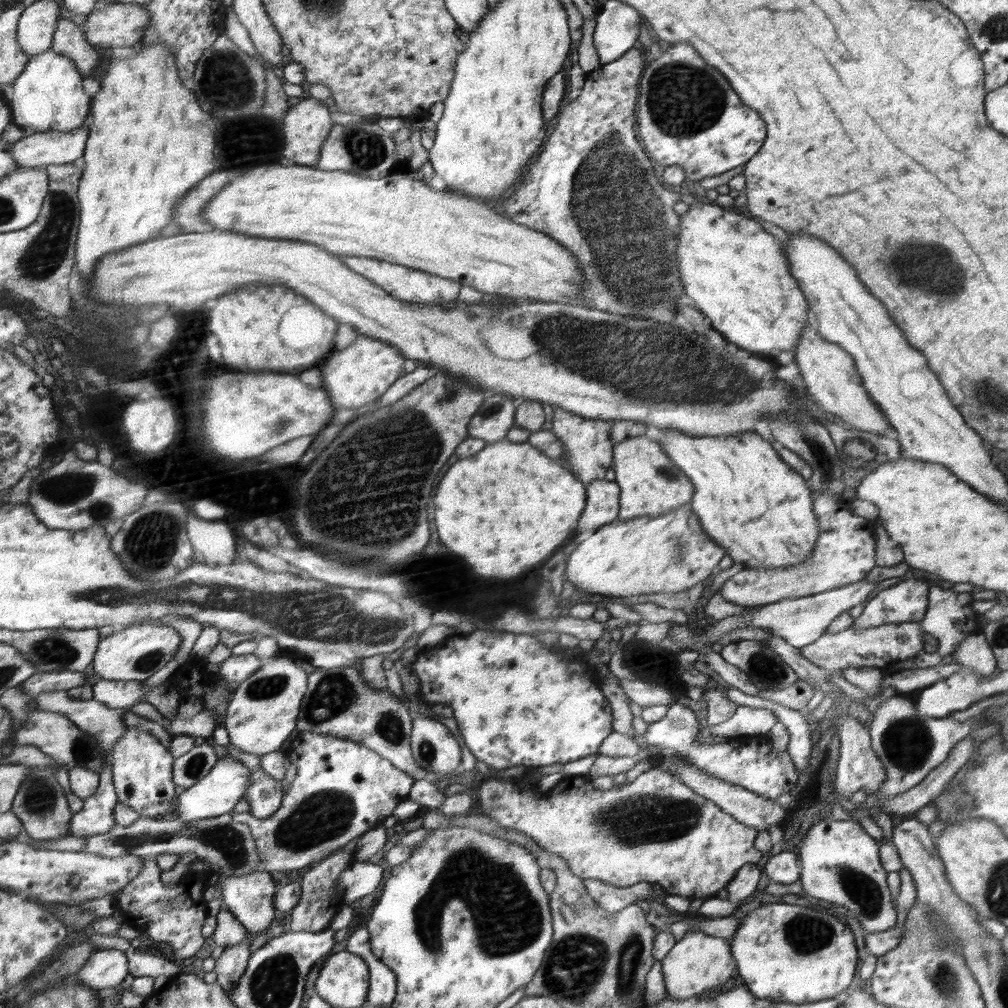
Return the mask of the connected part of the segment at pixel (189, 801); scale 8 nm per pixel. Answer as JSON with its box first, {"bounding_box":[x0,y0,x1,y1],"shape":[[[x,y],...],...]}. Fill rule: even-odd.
{"bounding_box":[176,756,251,822],"shape":[[[230,756],[217,759],[207,776],[196,782],[194,786],[181,790],[181,795],[177,802],[176,816],[183,821],[192,822],[231,813],[237,802],[243,800],[246,796],[250,778],[251,770],[237,759]]]}

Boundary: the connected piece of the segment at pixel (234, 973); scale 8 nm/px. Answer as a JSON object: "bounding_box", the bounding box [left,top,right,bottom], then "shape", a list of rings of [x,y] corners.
{"bounding_box":[213,932,260,992],"shape":[[[248,932],[246,938],[231,947],[226,947],[222,955],[215,959],[213,971],[224,992],[234,990],[235,982],[244,974],[250,953],[250,944],[260,933]]]}

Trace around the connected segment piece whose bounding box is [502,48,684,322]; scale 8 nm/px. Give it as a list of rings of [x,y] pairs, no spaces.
[[[638,48],[636,50],[632,49],[628,53],[624,53],[619,60],[614,62],[609,62],[605,65],[600,65],[595,68],[591,72],[586,73],[586,80],[580,95],[571,100],[570,103],[567,103],[567,106],[563,106],[562,109],[558,113],[558,123],[556,124],[556,129],[552,132],[551,136],[545,139],[544,146],[541,146],[539,149],[539,156],[536,157],[536,160],[529,166],[527,174],[525,174],[525,179],[520,183],[520,186],[516,187],[516,190],[512,191],[512,196],[508,196],[508,198],[502,198],[506,200],[504,203],[504,212],[506,212],[506,217],[512,219],[512,222],[520,223],[522,226],[528,226],[528,228],[532,228],[532,230],[536,230],[536,232],[540,232],[540,234],[548,234],[550,238],[554,238],[556,242],[562,244],[562,246],[568,246],[568,250],[572,250],[572,254],[576,254],[576,258],[580,258],[580,266],[584,266],[584,274],[588,276],[585,281],[587,282],[584,289],[580,292],[584,292],[586,290],[586,294],[582,294],[584,296],[584,302],[588,304],[588,306],[592,306],[592,308],[598,308],[598,310],[604,310],[604,312],[610,312],[610,314],[632,314],[632,316],[646,316],[646,318],[656,318],[658,322],[670,322],[672,318],[674,318],[674,314],[676,312],[676,302],[678,302],[678,298],[684,294],[682,292],[682,284],[680,284],[680,273],[678,272],[678,260],[676,260],[676,236],[680,234],[680,218],[678,218],[678,214],[674,212],[673,206],[680,200],[678,196],[679,194],[674,194],[674,192],[670,192],[670,190],[666,190],[664,186],[660,186],[658,184],[658,180],[656,180],[656,176],[654,176],[654,170],[652,170],[652,162],[648,160],[648,156],[644,154],[644,150],[642,150],[642,146],[638,144],[638,140],[634,140],[636,138],[636,132],[634,132],[634,136],[632,136],[632,130],[634,130],[634,124],[636,124],[636,120],[634,120],[634,110],[636,110],[636,98],[638,96],[638,80],[640,80],[640,74],[642,74],[642,70],[644,70],[644,60],[642,60],[642,56],[640,56],[640,52],[638,52]]]

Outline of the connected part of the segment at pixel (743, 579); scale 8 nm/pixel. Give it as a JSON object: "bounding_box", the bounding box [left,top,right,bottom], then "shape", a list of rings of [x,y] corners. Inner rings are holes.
{"bounding_box":[719,490,877,606],"shape":[[[827,490],[813,494],[812,508],[820,529],[815,547],[808,558],[794,566],[780,568],[743,568],[719,589],[724,600],[738,606],[759,606],[785,598],[800,598],[832,590],[842,585],[862,581],[874,568],[877,521],[867,520],[847,512],[848,503],[830,496]]]}

